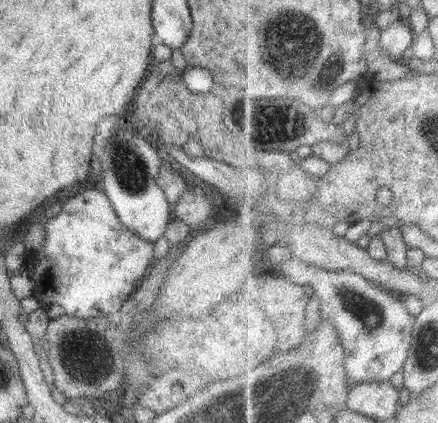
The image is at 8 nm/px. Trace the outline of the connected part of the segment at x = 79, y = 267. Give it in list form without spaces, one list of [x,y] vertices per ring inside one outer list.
[[[99,186],[68,198],[59,214],[44,224],[46,242],[40,252],[28,253],[25,268],[34,281],[32,295],[46,308],[59,304],[71,317],[103,317],[117,311],[148,274],[154,244],[128,230]]]

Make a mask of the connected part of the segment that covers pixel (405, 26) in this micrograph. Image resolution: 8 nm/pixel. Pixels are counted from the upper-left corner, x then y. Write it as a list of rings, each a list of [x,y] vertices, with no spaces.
[[[400,20],[391,24],[383,31],[381,48],[394,60],[404,61],[403,56],[410,54],[417,34],[408,21]]]

